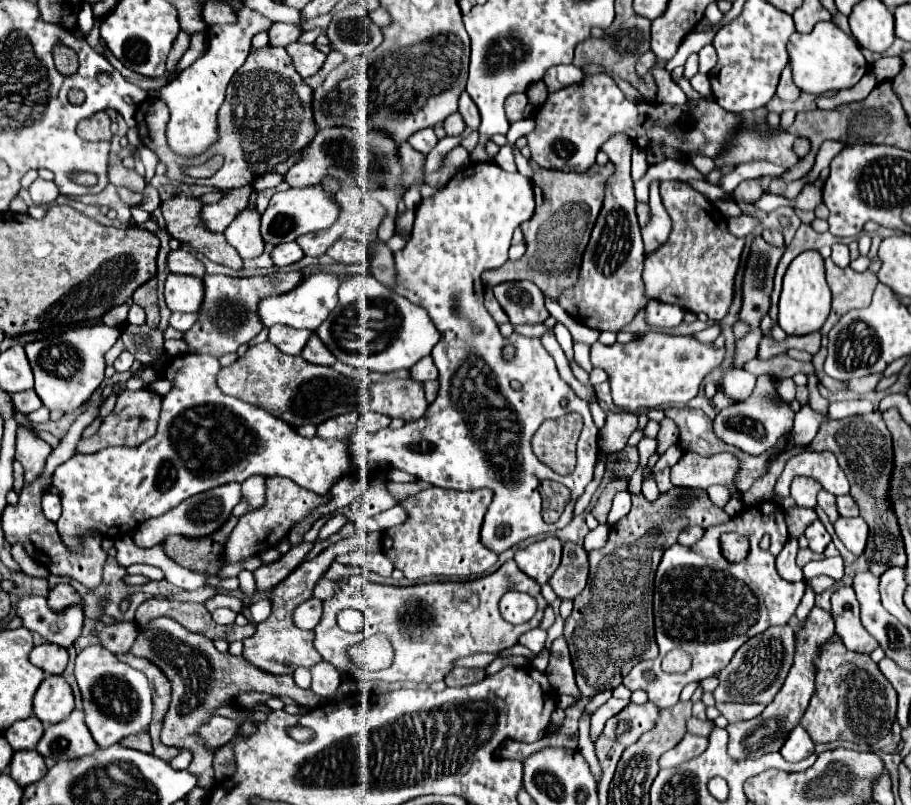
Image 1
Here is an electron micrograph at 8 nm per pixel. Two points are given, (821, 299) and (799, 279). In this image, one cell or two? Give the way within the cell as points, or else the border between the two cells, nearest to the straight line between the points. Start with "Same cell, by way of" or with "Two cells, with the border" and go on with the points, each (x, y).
Same cell, by way of (808, 292)

